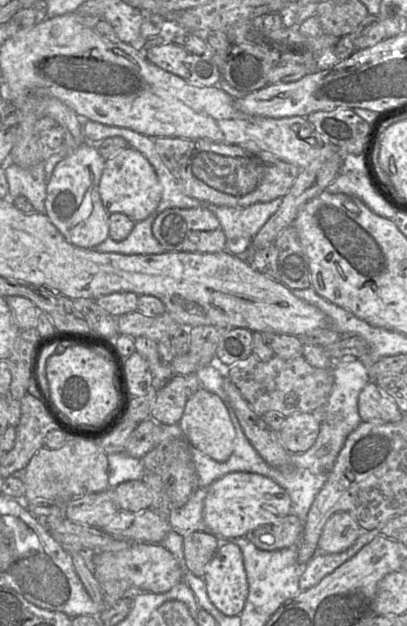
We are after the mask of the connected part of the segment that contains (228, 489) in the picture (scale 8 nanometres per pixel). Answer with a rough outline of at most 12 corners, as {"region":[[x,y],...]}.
{"region":[[232,472],[207,490],[203,517],[231,540],[292,513],[288,492]]}

